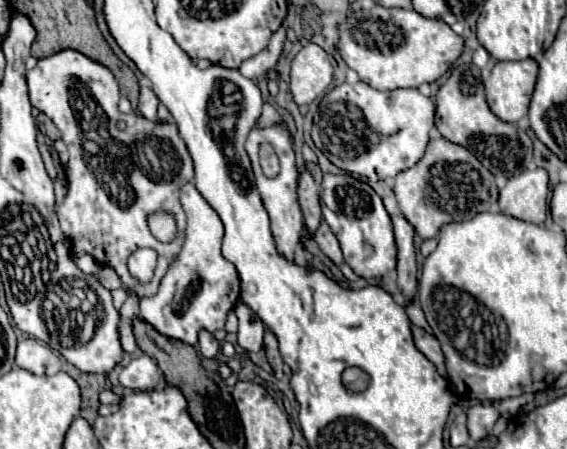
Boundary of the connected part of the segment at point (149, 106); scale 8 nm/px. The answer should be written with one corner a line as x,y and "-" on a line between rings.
138,77
138,81
144,81
144,85
140,87
140,103
138,103
138,109
140,113
150,119
150,121
156,121
156,107
158,107
158,97
154,95
152,87
150,87
150,81
146,77

